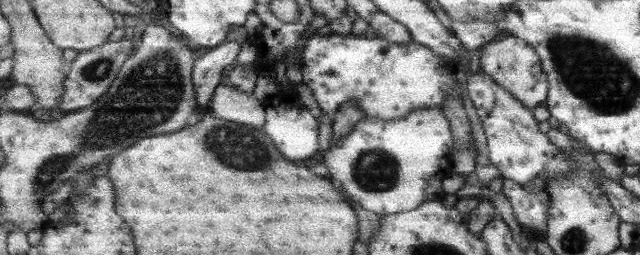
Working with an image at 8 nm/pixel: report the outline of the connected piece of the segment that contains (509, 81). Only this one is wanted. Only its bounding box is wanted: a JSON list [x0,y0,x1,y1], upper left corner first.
[480,36,547,109]

